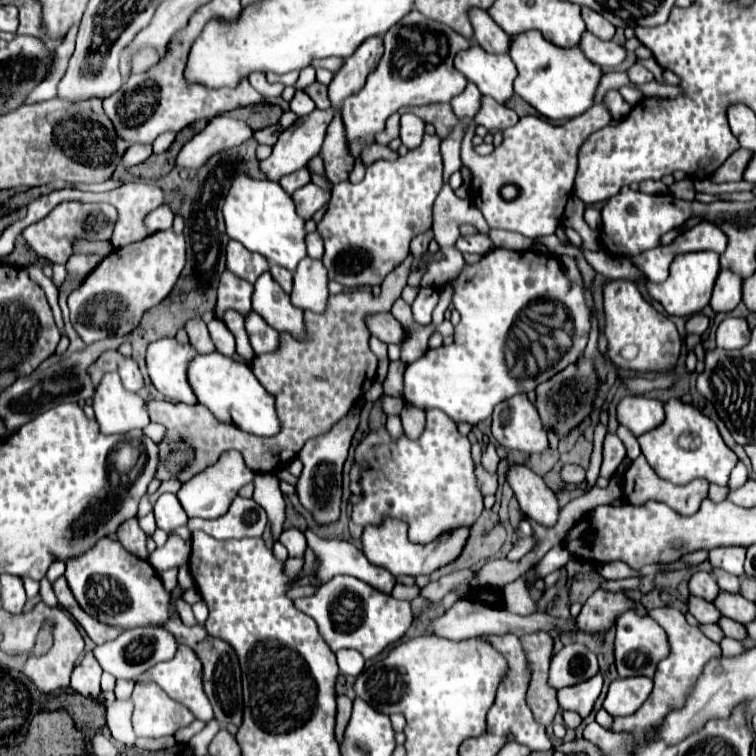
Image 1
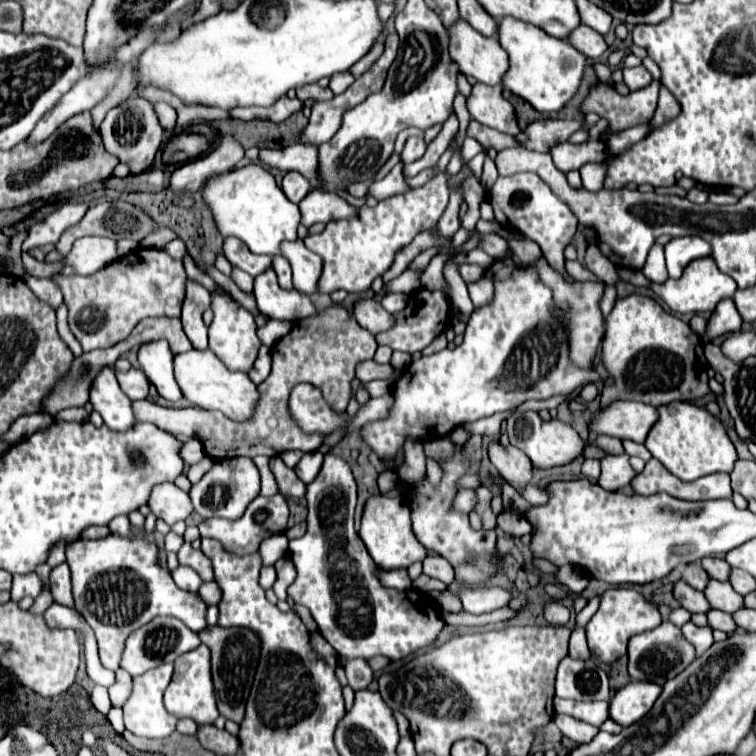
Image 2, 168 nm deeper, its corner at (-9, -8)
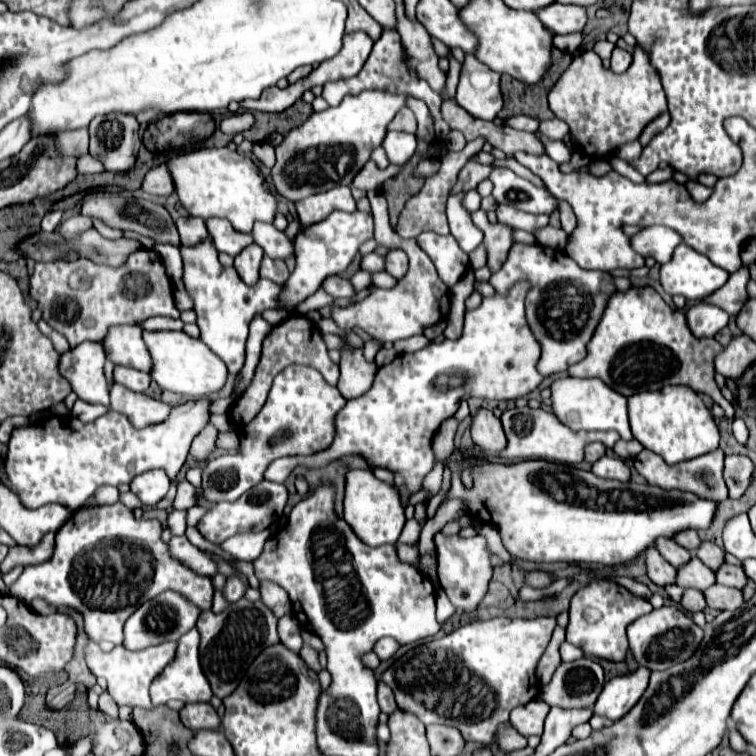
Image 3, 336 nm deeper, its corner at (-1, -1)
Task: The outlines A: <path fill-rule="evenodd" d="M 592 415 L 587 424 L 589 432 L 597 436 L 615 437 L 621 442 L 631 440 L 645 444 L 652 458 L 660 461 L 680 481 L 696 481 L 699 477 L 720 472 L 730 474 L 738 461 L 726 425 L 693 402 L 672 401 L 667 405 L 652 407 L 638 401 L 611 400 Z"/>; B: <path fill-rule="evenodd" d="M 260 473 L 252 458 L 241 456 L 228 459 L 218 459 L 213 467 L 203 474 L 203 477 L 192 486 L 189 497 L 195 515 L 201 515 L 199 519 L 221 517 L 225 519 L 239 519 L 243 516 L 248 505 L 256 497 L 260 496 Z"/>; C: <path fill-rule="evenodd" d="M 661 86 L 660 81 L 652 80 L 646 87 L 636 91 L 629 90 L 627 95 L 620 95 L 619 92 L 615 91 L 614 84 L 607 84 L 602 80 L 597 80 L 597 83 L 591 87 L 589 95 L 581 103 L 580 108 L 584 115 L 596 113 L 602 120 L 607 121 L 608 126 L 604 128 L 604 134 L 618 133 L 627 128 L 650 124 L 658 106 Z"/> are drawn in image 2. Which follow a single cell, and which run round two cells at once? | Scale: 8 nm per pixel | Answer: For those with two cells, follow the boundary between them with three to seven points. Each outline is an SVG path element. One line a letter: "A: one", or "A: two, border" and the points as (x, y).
A: two, border (656, 407), (657, 417), (648, 430), (643, 441), (644, 443)
B: one
C: one

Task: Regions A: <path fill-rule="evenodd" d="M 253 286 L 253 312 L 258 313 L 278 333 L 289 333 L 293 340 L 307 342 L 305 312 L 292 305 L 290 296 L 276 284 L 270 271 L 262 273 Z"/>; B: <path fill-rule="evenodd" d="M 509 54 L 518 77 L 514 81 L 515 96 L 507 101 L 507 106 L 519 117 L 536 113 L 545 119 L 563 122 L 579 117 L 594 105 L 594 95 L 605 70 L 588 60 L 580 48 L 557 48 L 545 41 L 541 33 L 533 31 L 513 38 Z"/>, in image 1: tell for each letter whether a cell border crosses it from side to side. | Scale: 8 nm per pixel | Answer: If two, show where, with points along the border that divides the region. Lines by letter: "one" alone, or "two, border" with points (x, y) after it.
A: one
B: two, border (515, 94), (524, 100), (534, 112)

